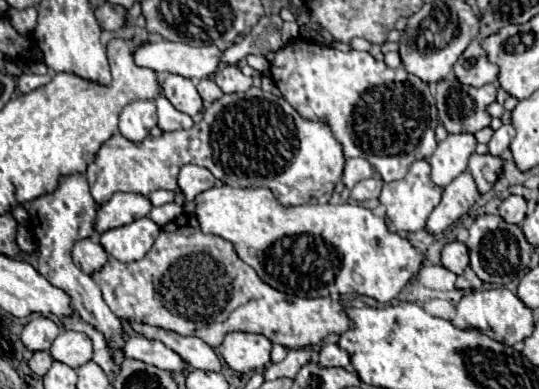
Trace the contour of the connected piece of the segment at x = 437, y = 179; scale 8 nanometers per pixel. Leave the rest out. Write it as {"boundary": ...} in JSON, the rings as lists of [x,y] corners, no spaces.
{"boundary":[[[470,132],[448,134],[446,140],[438,142],[436,152],[430,158],[432,182],[438,186],[448,186],[458,174],[468,168],[468,158],[476,150],[476,138]]]}

